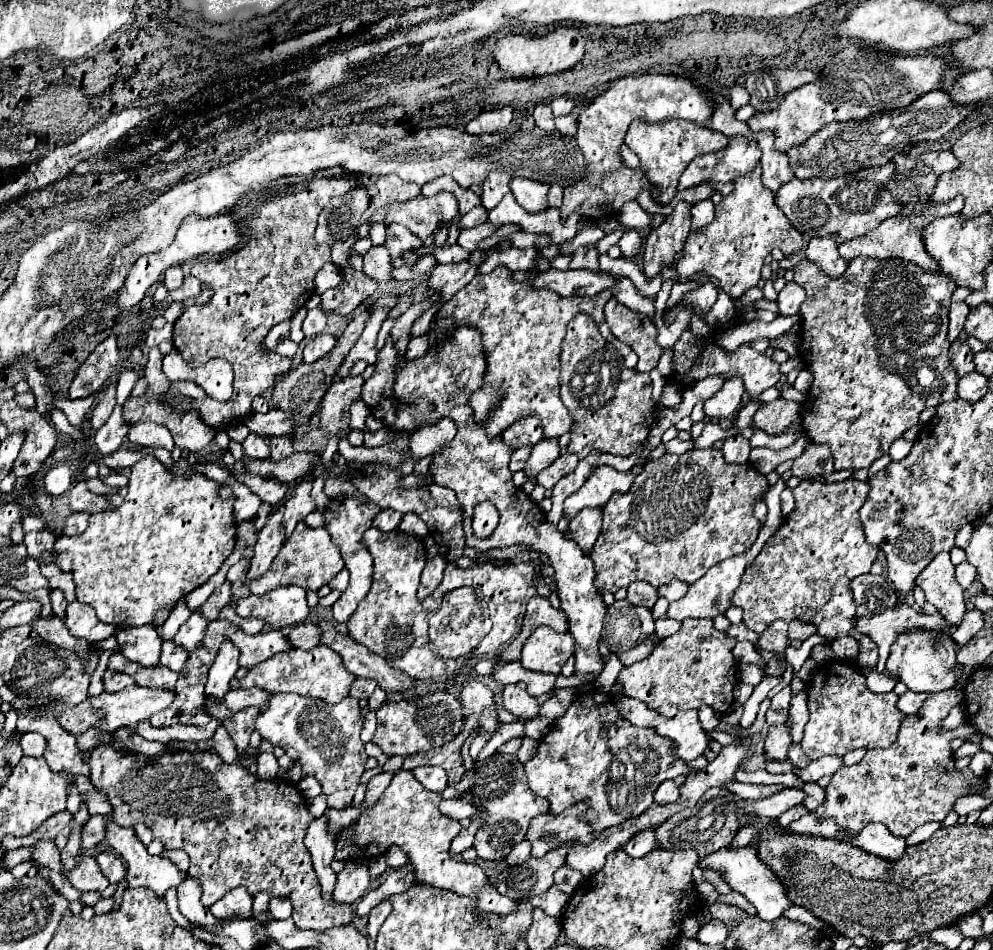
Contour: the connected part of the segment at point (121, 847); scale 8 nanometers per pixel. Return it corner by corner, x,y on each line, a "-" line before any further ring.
109,822
107,824
107,844
127,862
129,868
127,868
125,880
129,886
147,886
157,894
157,898
165,898
165,892
169,888
177,888
183,880
187,880
187,872
179,872
179,868
169,858
151,856
147,852
147,846
135,836
133,828
121,828
121,826

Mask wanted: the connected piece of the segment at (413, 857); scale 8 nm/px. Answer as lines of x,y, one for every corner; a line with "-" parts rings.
397,770
391,778
391,784
381,794
381,798
363,814
357,822
337,834
337,860
369,860
387,852
391,844
397,844
409,854
409,864
413,864
415,876
421,882
435,880
439,876
439,886
447,884
447,890
461,896
477,900
481,912
511,914
517,910
519,902
507,896
501,896
493,884
485,878
485,872
477,864
465,864
449,856
449,842
459,834
461,824
439,812
439,802
443,796
439,792
425,790
409,770

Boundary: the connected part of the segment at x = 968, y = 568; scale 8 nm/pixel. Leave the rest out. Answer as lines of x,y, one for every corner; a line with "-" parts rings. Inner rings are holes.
969,562
959,564
959,566
957,566
957,582
959,582
959,586
963,586
963,588
967,590
967,586
973,582
975,574
977,574
977,570
975,570
975,566
971,566

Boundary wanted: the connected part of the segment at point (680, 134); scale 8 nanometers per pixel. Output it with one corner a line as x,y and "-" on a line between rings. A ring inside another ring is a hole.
633,120
625,136
625,144
639,156
641,166
647,172
647,178
659,186
659,196
657,196
659,202
667,204
669,200
673,200
679,176
683,174
687,164
695,156
723,150
727,146
727,136
709,128
701,128
689,120
665,120
665,122
655,122
655,124

